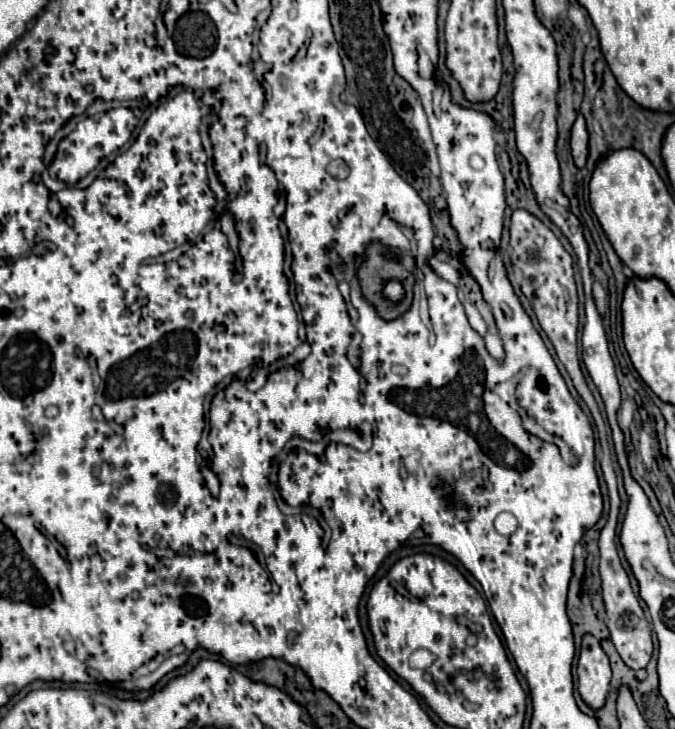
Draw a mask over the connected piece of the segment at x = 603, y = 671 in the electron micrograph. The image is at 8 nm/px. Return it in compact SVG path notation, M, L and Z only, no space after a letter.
M585 635L579 655L579 695L591 709L605 707L609 695L609 681L611 681L611 667L605 651L601 649L599 641L591 635Z

